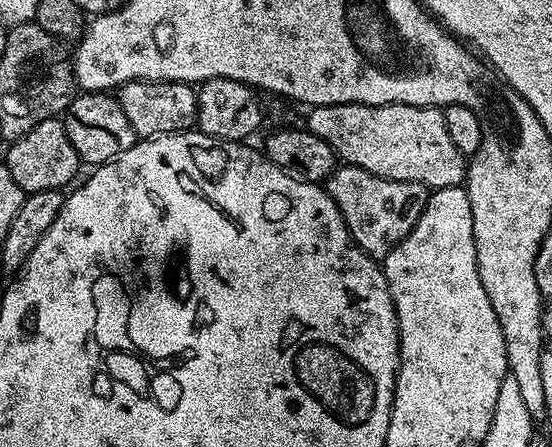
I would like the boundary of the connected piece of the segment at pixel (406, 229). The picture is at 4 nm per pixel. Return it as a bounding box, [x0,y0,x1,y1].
[324,164,430,258]

